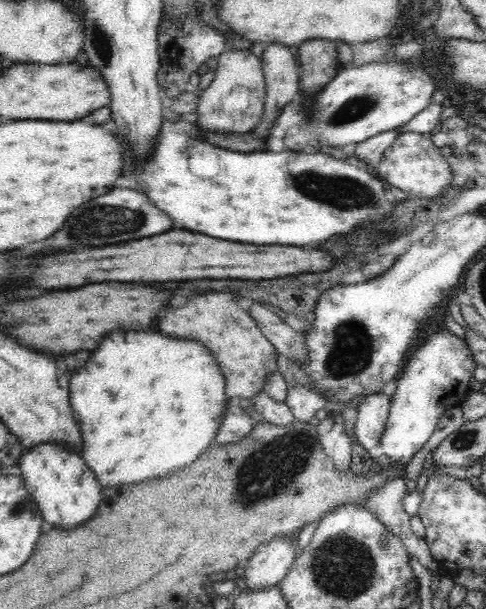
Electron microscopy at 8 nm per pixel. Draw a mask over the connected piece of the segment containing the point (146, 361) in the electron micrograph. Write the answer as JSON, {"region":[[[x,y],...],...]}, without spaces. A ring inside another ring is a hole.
{"region":[[[111,333],[91,355],[87,373],[69,377],[69,403],[82,433],[82,458],[101,488],[133,485],[149,473],[161,477],[171,469],[183,469],[215,441],[223,406],[232,400],[226,397],[220,369],[206,348],[196,341],[177,341]]]}

